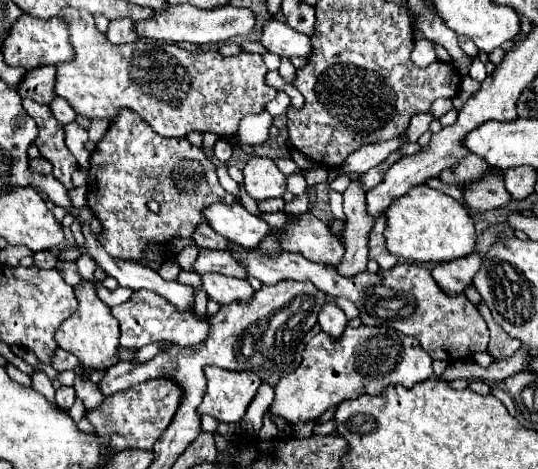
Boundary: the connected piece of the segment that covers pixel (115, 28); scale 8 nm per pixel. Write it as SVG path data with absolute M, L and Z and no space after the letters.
M124 18L124 20L112 20L108 24L108 32L106 38L112 44L126 44L126 42L136 42L136 34L132 34L132 20Z

